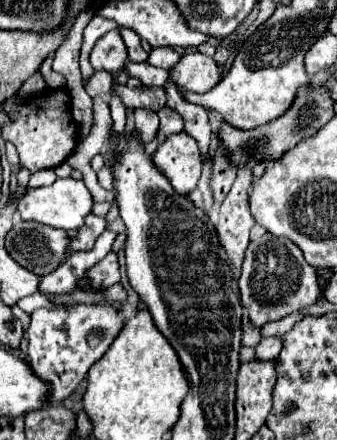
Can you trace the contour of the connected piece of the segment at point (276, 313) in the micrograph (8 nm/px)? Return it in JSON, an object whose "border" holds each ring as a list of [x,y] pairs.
{"border":[[[264,234],[250,242],[240,276],[240,300],[248,310],[252,326],[260,328],[268,322],[278,322],[284,316],[314,304],[320,296],[316,270],[308,266],[302,250],[288,238]]]}

